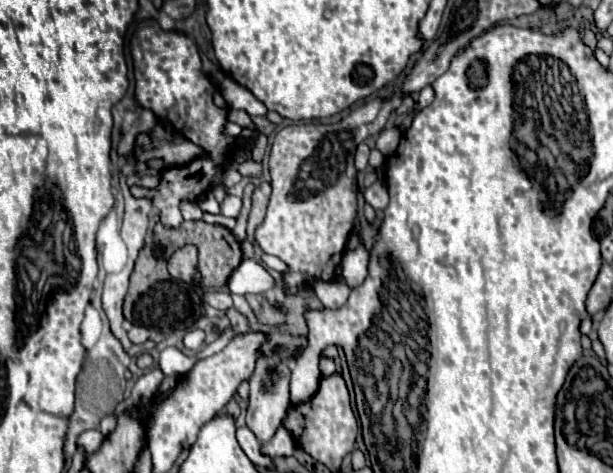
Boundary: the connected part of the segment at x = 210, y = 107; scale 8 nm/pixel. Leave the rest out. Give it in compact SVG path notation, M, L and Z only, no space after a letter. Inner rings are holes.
M152 18L142 20L130 40L130 54L136 78L136 104L154 112L158 120L170 122L174 132L182 134L192 144L204 150L202 158L194 158L184 166L166 168L158 180L156 188L130 186L134 198L148 198L154 208L160 210L160 222L166 228L180 228L184 222L180 212L180 202L198 200L202 194L210 192L214 178L224 172L224 162L236 144L234 136L224 132L228 104L222 100L220 90L202 72L202 60L196 42L176 30L162 30Z

